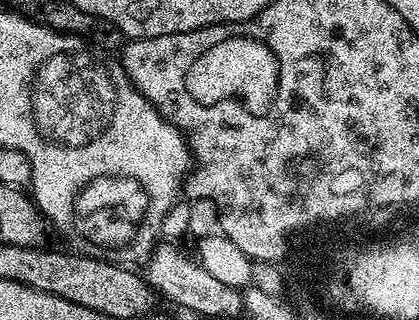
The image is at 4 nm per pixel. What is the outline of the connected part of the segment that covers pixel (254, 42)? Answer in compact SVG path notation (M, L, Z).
M240 21L240 31L228 33L228 25L226 25L226 35L222 31L224 31L224 24L218 25L218 41L212 41L212 49L204 49L202 57L194 53L194 61L198 61L196 85L190 91L194 93L194 97L198 97L204 103L218 101L221 95L228 95L228 93L242 93L252 111L256 113L266 111L270 101L274 101L276 97L280 81L280 77L275 77L276 63L268 53L268 45L266 45L268 37L264 39L260 35L246 33L242 21Z

